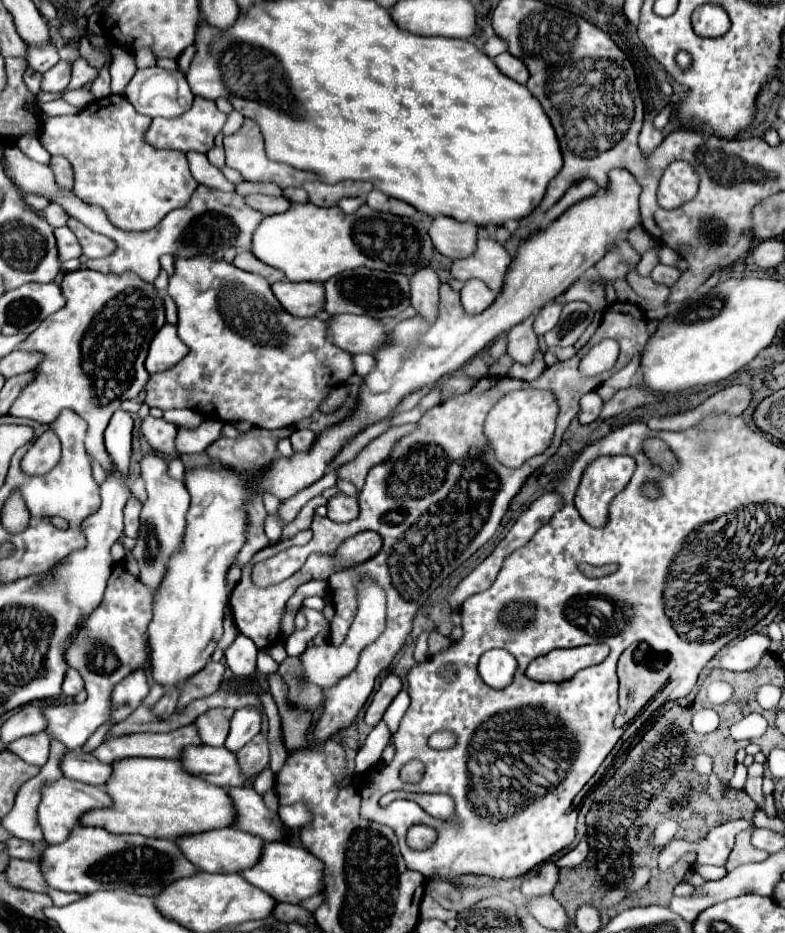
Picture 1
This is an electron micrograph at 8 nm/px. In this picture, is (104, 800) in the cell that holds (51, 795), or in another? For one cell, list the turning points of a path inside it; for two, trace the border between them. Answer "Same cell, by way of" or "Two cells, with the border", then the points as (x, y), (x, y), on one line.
Same cell, by way of (82, 798)

